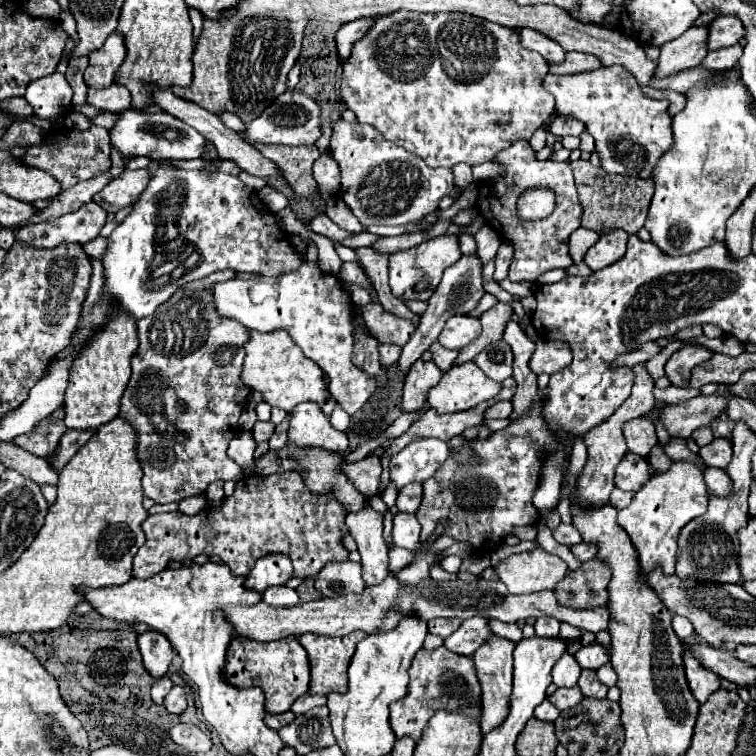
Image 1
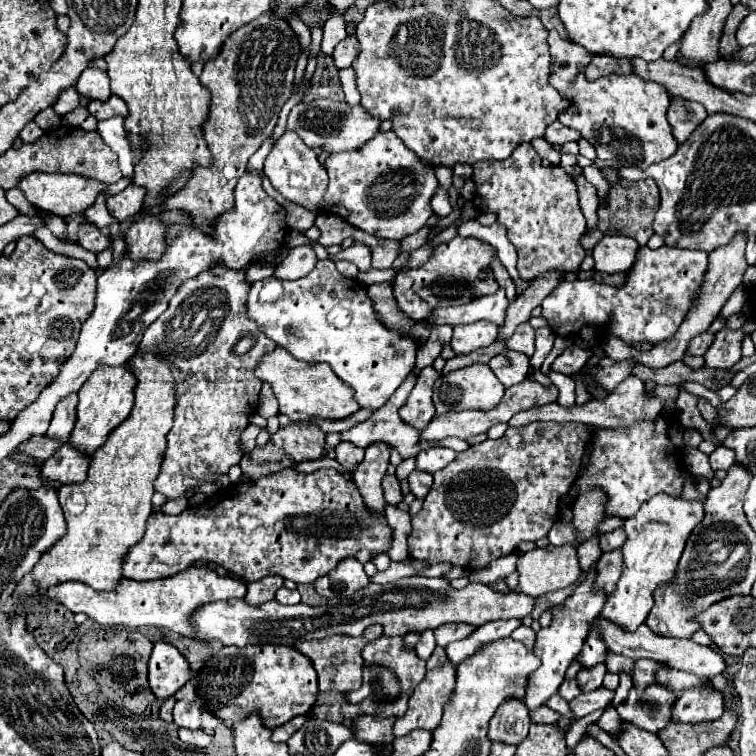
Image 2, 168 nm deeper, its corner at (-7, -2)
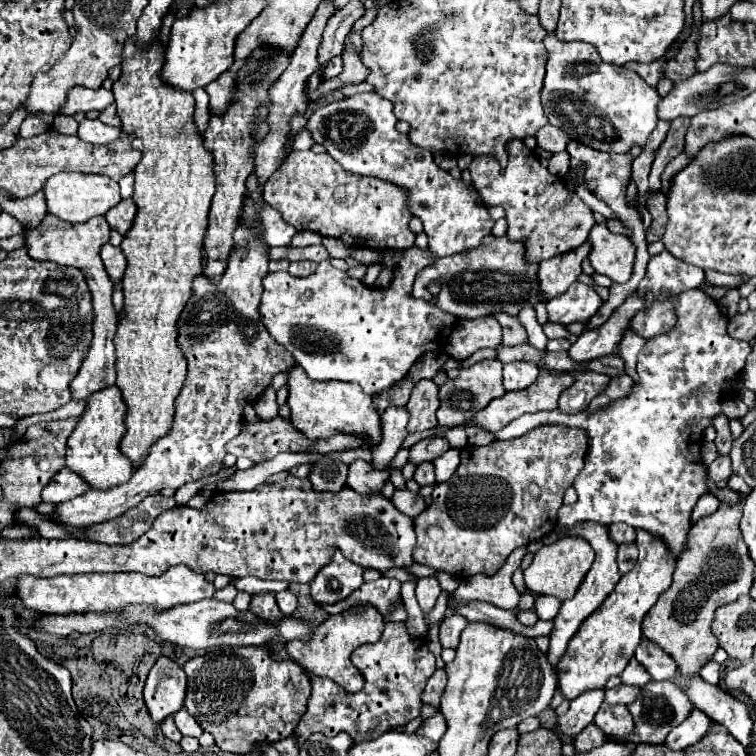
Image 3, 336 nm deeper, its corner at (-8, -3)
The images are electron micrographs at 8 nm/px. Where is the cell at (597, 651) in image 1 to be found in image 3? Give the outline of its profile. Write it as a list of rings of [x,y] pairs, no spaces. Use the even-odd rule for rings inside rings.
[[[589,690],[577,696],[565,716],[559,718],[559,730],[567,736],[577,736],[587,724],[593,722],[597,708],[603,704],[605,690]]]

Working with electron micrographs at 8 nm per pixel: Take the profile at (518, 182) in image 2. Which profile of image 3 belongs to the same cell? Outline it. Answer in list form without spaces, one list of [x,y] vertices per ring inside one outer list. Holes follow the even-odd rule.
[[[523,140],[509,142],[509,164],[505,168],[493,156],[475,156],[469,164],[475,190],[481,194],[483,204],[497,204],[505,210],[507,238],[525,244],[525,258],[529,262],[543,262],[559,254],[579,248],[595,224],[593,212],[567,190],[565,180],[543,168],[533,150]]]

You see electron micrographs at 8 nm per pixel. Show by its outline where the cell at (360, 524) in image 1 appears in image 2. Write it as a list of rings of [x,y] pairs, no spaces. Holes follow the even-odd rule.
[[[384,441],[372,443],[366,449],[366,457],[364,461],[358,465],[358,469],[354,471],[354,481],[356,487],[360,489],[364,503],[368,505],[368,509],[374,515],[382,515],[384,513],[384,495],[382,495],[382,477],[386,475],[388,469],[388,459],[390,459],[390,445]]]

